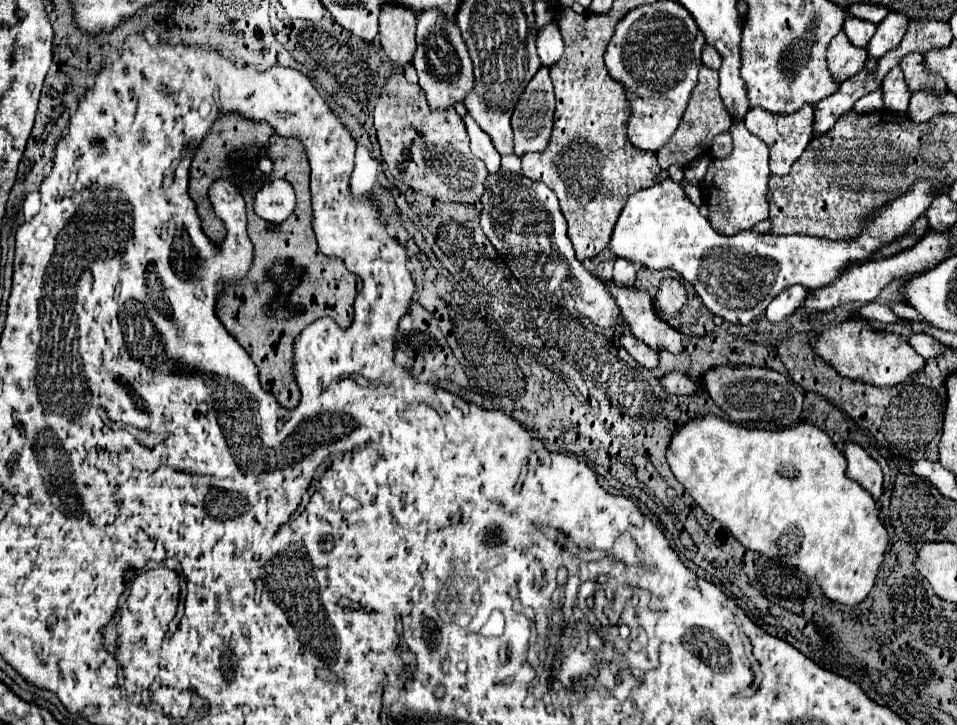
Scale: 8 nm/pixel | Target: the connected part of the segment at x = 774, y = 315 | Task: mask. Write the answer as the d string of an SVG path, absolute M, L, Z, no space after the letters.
M792 285L788 289L784 289L780 295L776 295L776 299L768 305L766 309L766 319L772 323L772 325L780 325L784 323L790 315L794 315L802 305L804 301L808 299L808 289L800 287L800 285Z

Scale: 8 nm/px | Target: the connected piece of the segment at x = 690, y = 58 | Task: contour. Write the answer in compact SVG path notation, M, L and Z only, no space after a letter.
M674 1L640 5L628 11L616 25L606 47L604 63L610 77L624 85L626 97L632 105L628 139L636 147L658 151L674 135L690 101L690 93L696 87L704 45L704 35L696 29L692 15Z

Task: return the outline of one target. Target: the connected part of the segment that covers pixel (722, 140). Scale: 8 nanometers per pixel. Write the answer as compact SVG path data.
M730 133L718 135L716 141L712 143L712 155L714 155L714 159L726 157L730 151L732 151L732 137L730 137Z

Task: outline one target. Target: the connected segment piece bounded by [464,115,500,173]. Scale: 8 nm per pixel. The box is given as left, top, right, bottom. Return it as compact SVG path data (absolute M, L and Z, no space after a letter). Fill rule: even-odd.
M470 115L464 117L464 125L466 125L468 137L470 137L472 153L486 163L486 167L488 167L490 173L498 173L498 169L500 169L500 155L496 153L490 137L474 123L474 119Z

